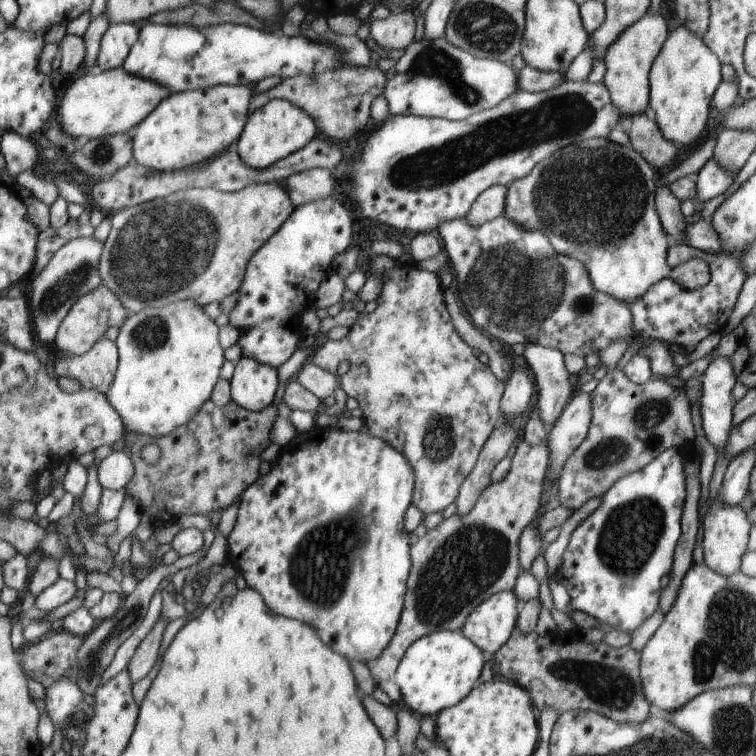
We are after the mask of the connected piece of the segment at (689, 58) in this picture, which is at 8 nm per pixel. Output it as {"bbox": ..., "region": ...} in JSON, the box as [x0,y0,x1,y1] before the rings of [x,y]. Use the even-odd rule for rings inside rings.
{"bbox":[649,25,722,146],"region":[[[684,25],[670,32],[649,72],[649,104],[654,110],[655,121],[662,136],[680,146],[692,146],[706,128],[706,122],[710,118],[712,96],[722,81],[721,60],[704,44],[702,37],[696,36]]]}

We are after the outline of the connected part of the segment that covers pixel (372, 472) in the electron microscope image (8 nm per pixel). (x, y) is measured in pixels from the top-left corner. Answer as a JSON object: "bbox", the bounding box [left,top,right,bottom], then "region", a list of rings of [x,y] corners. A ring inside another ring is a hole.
{"bbox":[228,426,414,663],"region":[[[314,426],[310,431],[302,433],[297,441],[285,447],[267,474],[258,477],[245,491],[239,504],[236,523],[228,540],[229,554],[236,558],[235,566],[239,569],[250,588],[260,592],[266,606],[272,612],[288,618],[302,618],[302,622],[314,626],[318,630],[320,640],[330,646],[336,654],[345,656],[349,662],[369,663],[378,660],[386,645],[390,644],[396,632],[403,609],[404,597],[410,583],[411,567],[409,533],[404,526],[404,516],[412,503],[414,492],[414,470],[404,458],[402,452],[394,450],[388,442],[370,436],[370,433],[346,432],[338,426],[335,428],[319,428]]]}

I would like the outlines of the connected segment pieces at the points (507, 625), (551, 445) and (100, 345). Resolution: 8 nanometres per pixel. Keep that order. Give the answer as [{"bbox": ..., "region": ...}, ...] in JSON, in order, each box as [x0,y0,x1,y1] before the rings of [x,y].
[{"bbox":[462,591,520,656],"region":[[[512,591],[494,593],[470,612],[462,634],[486,656],[493,656],[517,629],[520,605]]]},{"bbox":[545,393,592,484],"region":[[[575,393],[564,407],[556,424],[549,429],[547,447],[549,459],[545,480],[548,484],[556,484],[566,460],[570,454],[582,444],[590,430],[592,420],[592,394]]]},{"bbox":[54,337,120,392],"region":[[[102,337],[85,355],[67,355],[54,359],[55,374],[78,380],[83,389],[108,392],[117,378],[120,350],[117,343]]]}]

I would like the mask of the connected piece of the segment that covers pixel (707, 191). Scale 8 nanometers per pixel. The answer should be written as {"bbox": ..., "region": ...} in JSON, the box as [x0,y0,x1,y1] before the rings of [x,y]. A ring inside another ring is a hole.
{"bbox":[696,158,736,202],"region":[[[710,158],[708,162],[701,168],[696,180],[696,200],[698,202],[706,202],[719,194],[724,194],[736,180],[736,174],[726,172],[722,166],[718,166],[714,162],[714,158]]]}

